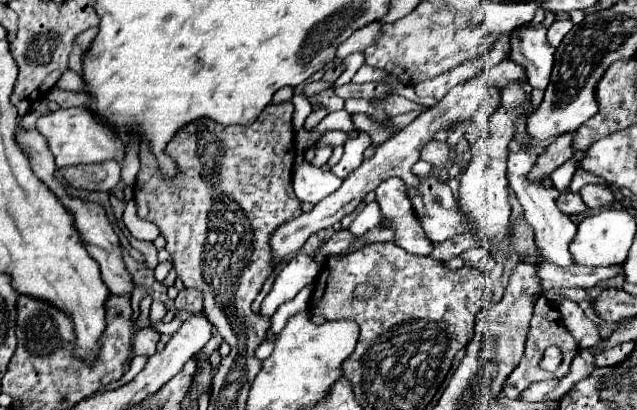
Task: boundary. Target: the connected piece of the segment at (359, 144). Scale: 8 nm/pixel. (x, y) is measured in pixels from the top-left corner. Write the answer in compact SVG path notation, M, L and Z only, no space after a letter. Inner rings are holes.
M359 133L357 139L347 141L347 143L343 145L343 149L345 149L345 151L343 151L343 157L341 157L341 161L339 161L337 165L331 167L331 173L337 175L339 179L345 179L351 171L355 171L355 169L361 165L361 161L363 161L363 151L365 151L369 145L371 145L369 133Z

